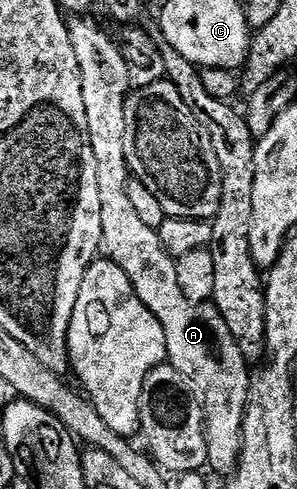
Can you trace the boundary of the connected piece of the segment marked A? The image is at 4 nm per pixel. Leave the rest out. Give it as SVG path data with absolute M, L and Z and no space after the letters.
M75 16L68 21L70 40L77 53L82 70L82 90L85 94L83 113L98 166L98 186L101 195L102 247L106 255L133 282L137 298L161 322L165 330L167 360L174 364L185 378L189 378L205 397L209 409L209 424L214 430L207 433L207 463L210 471L234 473L243 453L243 419L251 398L252 373L247 373L249 362L241 354L241 346L233 338L225 318L215 309L214 303L190 304L181 294L177 282L176 257L170 256L161 246L159 233L141 222L133 202L129 202L127 182L131 174L129 165L129 116L127 98L131 94L125 60L120 45L91 20L89 16Z

